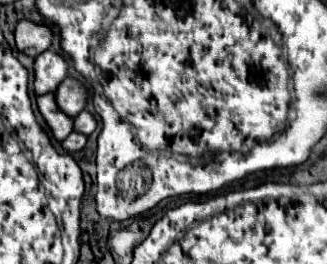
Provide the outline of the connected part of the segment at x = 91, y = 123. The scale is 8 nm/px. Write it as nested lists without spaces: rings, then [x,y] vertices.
[[[82,112],[78,118],[74,118],[74,132],[82,132],[82,134],[92,134],[96,128],[96,120],[90,112]]]

